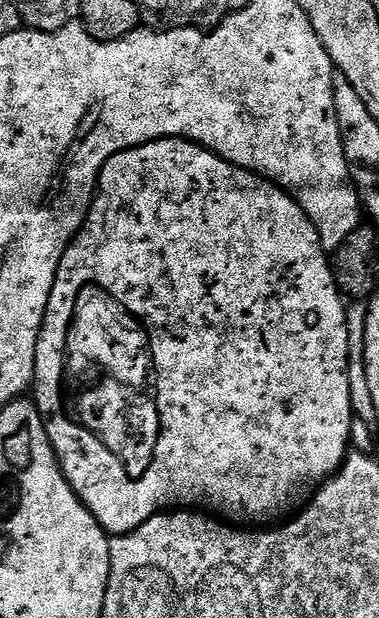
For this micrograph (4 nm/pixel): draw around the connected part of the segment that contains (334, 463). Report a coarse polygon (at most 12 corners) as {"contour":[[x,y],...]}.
{"contour":[[102,166],[58,272],[156,282],[160,433],[124,536],[287,517],[344,463],[346,300],[284,189]]}

